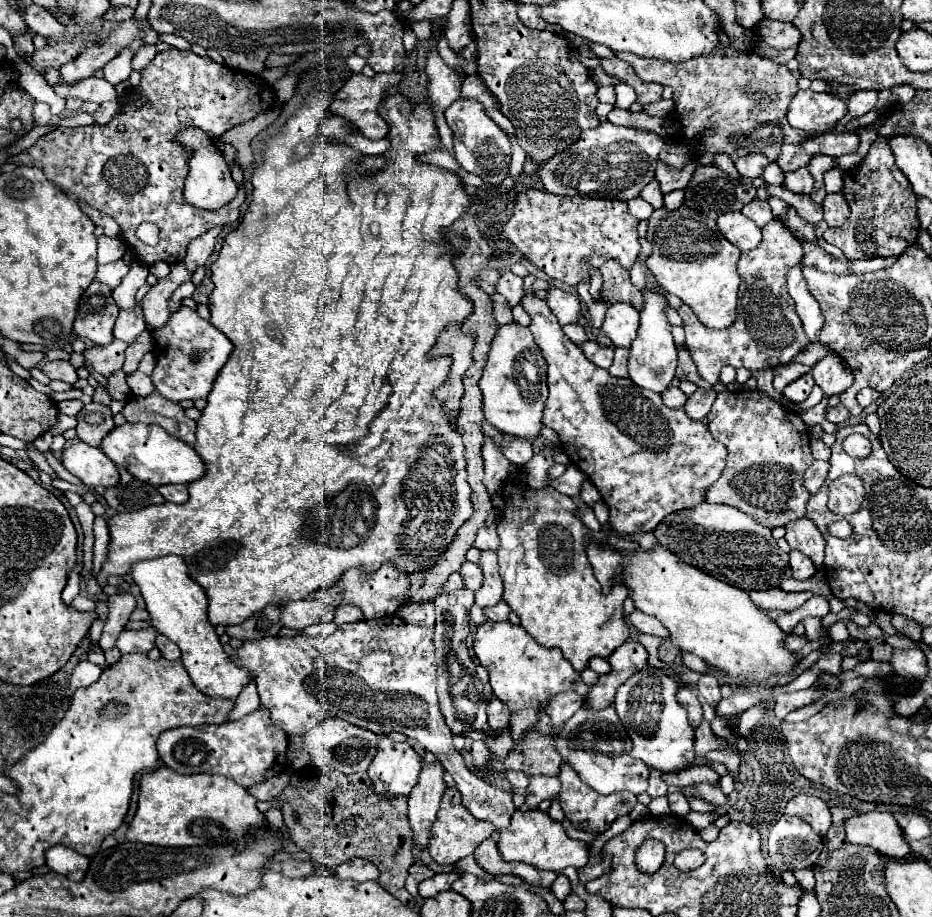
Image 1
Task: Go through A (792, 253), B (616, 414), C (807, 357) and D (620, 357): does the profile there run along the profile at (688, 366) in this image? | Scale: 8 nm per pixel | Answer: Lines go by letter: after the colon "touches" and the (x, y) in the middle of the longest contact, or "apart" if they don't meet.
A: touches (697, 368)
B: apart
C: apart
D: apart

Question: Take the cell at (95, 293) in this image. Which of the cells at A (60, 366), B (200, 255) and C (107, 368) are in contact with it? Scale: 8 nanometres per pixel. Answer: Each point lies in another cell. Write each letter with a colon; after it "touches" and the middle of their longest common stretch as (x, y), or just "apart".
A: apart
B: apart
C: touches (101, 345)

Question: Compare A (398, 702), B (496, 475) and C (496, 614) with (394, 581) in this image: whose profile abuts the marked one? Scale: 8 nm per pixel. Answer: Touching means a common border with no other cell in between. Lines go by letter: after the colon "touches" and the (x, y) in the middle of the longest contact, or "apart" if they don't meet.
A: touches (381, 616)
B: apart
C: apart

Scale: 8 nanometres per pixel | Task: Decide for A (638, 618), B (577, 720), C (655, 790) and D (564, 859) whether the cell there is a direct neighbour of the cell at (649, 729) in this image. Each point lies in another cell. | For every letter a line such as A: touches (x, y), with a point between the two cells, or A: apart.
A: apart
B: touches (629, 737)
C: touches (657, 768)
D: apart

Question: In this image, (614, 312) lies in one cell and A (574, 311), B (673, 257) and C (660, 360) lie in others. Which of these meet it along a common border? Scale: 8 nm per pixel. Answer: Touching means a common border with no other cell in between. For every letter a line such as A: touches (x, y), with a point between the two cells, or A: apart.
A: apart
B: apart
C: touches (637, 330)

